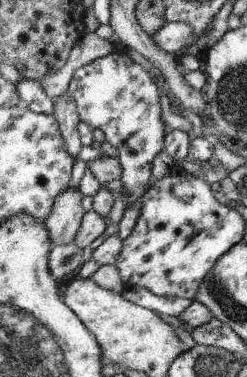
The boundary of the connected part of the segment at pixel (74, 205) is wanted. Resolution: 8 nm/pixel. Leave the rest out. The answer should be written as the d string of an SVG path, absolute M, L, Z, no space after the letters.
M71 187L64 190L56 202L46 225L52 231L53 238L63 245L71 245L80 227L84 208L82 207L83 193Z

